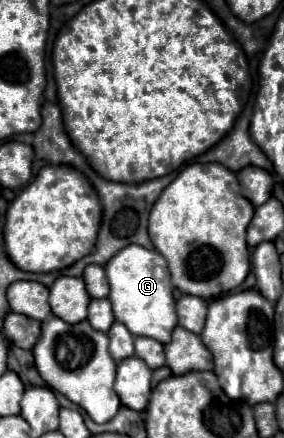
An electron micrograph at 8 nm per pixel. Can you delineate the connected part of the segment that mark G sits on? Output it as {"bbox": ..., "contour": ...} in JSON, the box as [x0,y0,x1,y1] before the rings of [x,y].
{"bbox":[105,244,177,344],"contour":[[[139,244],[121,248],[107,264],[105,274],[109,280],[109,302],[113,306],[115,320],[125,324],[133,336],[147,336],[161,344],[171,340],[171,332],[177,326],[173,284],[165,258],[157,250],[147,250]]]}

